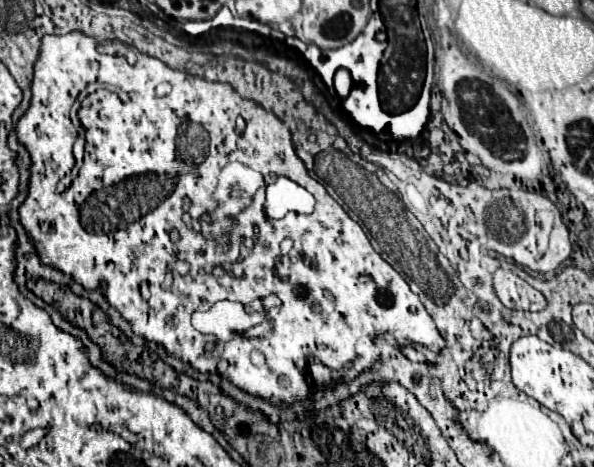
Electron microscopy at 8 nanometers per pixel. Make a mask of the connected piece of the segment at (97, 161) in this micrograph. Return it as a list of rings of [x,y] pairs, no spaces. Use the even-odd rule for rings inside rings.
[[[79,31],[45,35],[39,61],[35,63],[31,107],[17,123],[17,139],[29,149],[33,161],[29,195],[19,207],[19,215],[43,263],[71,275],[85,289],[95,289],[99,281],[105,279],[107,301],[133,325],[137,335],[163,345],[171,355],[191,363],[203,373],[225,373],[233,385],[251,395],[269,399],[271,403],[291,403],[307,399],[313,389],[311,377],[301,375],[303,365],[317,357],[333,371],[347,371],[347,363],[353,359],[377,359],[379,349],[369,339],[377,333],[394,337],[397,351],[399,345],[407,344],[406,340],[421,343],[433,351],[443,347],[443,339],[435,329],[431,315],[409,289],[407,281],[381,259],[361,225],[343,211],[319,181],[309,177],[305,165],[295,155],[289,127],[271,111],[241,99],[229,85],[211,83],[169,69],[159,59],[143,53],[137,53],[135,65],[129,65],[123,57],[99,53],[95,39],[85,37]],[[89,83],[99,83],[101,91],[89,95],[89,101],[85,101],[79,111],[87,139],[85,161],[73,183],[59,193],[57,183],[71,171],[69,167],[75,165],[71,147],[77,133],[73,133],[69,109]],[[159,83],[171,85],[169,93],[163,97],[155,95]],[[229,161],[239,161],[259,171],[266,186],[281,175],[297,181],[315,197],[313,213],[297,218],[296,214],[287,214],[283,219],[269,219],[264,211],[265,192],[257,192],[253,208],[258,214],[247,217],[247,227],[251,229],[237,229],[235,235],[233,231],[223,233],[223,227],[215,225],[211,213],[217,209],[217,201],[213,199],[217,177]],[[285,237],[293,239],[293,249],[287,255],[281,255],[281,241]],[[233,249],[237,259],[235,265],[231,263]],[[181,261],[189,267],[187,275],[179,275],[177,265]],[[143,279],[149,281],[151,291],[147,301],[139,293],[139,283]],[[269,293],[277,295],[281,305],[263,311],[263,299],[269,297]],[[223,299],[243,303],[247,313],[261,313],[265,315],[265,321],[227,343],[195,331],[191,327],[193,311],[209,311],[213,303]],[[253,349],[259,349],[265,355],[265,367],[255,367],[251,363],[249,355]]]

